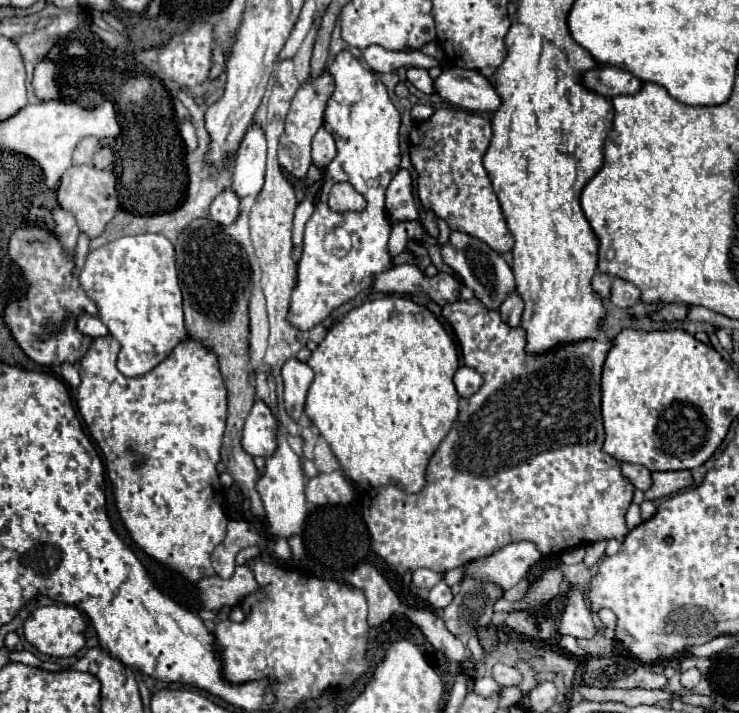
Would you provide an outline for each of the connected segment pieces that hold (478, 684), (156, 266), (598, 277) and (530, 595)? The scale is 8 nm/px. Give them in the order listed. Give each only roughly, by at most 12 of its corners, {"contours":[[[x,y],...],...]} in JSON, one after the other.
{"contours":[[[477,678],[473,690],[479,696],[499,692],[499,684],[493,678]],[[173,244],[87,254],[81,288],[139,378],[187,338]],[[597,272],[591,280],[601,298],[609,298],[613,278]],[[559,568],[547,570],[517,602],[500,598],[495,612],[541,610],[559,594]]]}

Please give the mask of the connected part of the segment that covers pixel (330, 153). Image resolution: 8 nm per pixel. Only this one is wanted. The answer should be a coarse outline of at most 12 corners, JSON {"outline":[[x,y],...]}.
{"outline":[[325,126],[313,136],[313,164],[325,168],[337,154]]}

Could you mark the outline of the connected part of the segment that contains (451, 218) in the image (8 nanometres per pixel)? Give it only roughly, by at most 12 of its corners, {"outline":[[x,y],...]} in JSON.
{"outline":[[413,122],[417,194],[451,230],[513,248],[483,156],[491,122]]}

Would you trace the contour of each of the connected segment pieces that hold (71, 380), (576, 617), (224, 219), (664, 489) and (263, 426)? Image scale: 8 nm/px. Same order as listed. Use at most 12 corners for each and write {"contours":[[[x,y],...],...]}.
{"contours":[[[75,364],[59,366],[63,380],[71,388],[79,386],[79,372]],[[575,588],[559,622],[559,634],[597,634],[583,594]],[[227,188],[213,200],[211,218],[231,226],[239,216],[239,198]],[[691,470],[653,472],[647,500],[671,496],[693,484]],[[261,400],[243,428],[243,448],[269,458],[277,450],[277,420]]]}

